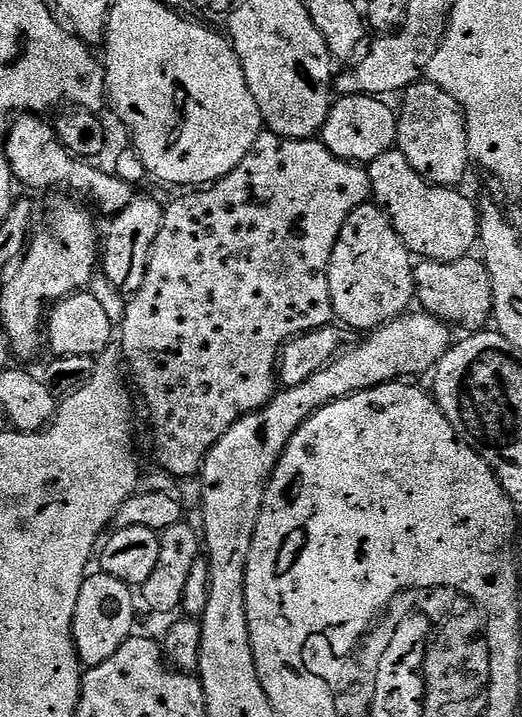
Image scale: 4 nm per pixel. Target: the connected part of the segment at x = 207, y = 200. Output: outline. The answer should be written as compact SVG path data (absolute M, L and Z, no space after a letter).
M264 130L264 131L261 131L261 133L260 133L260 136L259 136L259 137L258 137L258 139L256 139L256 141L255 141L255 142L254 142L254 146L253 146L253 147L252 147L252 148L251 148L251 149L250 149L250 151L249 151L249 152L248 152L248 153L247 153L247 154L246 154L246 158L242 158L242 162L238 162L238 166L234 166L234 170L230 170L230 174L226 174L226 175L225 175L225 176L224 176L224 177L222 177L222 178L221 178L221 180L218 180L218 181L216 181L216 183L215 183L215 184L213 184L213 185L211 185L211 186L204 186L204 187L201 187L201 188L200 188L200 189L199 189L199 190L188 190L188 191L185 191L185 192L188 192L188 193L186 193L186 194L185 194L185 196L180 196L180 197L178 197L178 198L177 198L177 200L176 200L176 201L174 201L174 202L173 202L173 204L172 204L172 205L171 205L171 204L170 204L170 203L169 203L169 204L168 204L168 205L167 205L167 207L165 207L165 210L164 210L164 221L163 221L163 222L162 222L162 230L158 230L158 238L157 238L157 239L156 239L156 241L155 241L155 242L154 242L154 246L153 246L153 247L152 247L152 253L151 253L151 254L150 254L150 262L149 262L149 263L148 263L148 269L147 269L147 270L146 270L146 278L145 278L145 279L144 279L144 281L143 281L143 282L142 282L142 286L141 286L141 287L140 287L140 288L139 288L139 290L138 290L138 291L137 291L137 292L134 292L134 293L131 293L131 295L129 295L129 296L128 296L128 297L127 297L127 300L128 300L128 305L126 305L126 306L125 306L125 308L124 308L124 317L122 317L122 318L121 318L121 320L120 320L120 317L119 317L119 320L118 320L118 347L119 347L119 349L120 349L120 351L121 351L121 353L122 353L122 360L123 360L123 363L124 363L124 364L125 364L125 365L126 365L126 368L127 368L127 371L128 371L128 372L129 372L129 373L130 373L130 380L131 380L131 383L132 383L132 384L133 384L133 385L134 385L134 388L135 388L135 384L134 384L134 383L136 383L136 388L137 388L137 389L136 389L136 388L135 388L135 391L136 391L136 392L137 392L137 393L138 393L138 396L139 396L139 392L138 392L138 391L140 391L140 396L141 396L141 398L142 398L142 399L144 399L144 404L145 404L145 406L146 406L146 407L148 407L148 412L149 412L149 414L150 414L150 415L152 415L152 448L153 448L153 450L154 450L154 451L156 451L156 460L157 460L157 462L158 462L158 463L160 463L160 464L161 464L161 466L162 466L162 467L164 467L164 468L165 468L165 470L166 470L166 471L168 471L168 472L169 472L169 474L170 474L170 475L172 475L172 476L192 476L192 477L195 477L195 476L196 476L196 475L197 475L197 473L199 473L199 471L200 471L200 469L201 469L201 468L203 468L203 467L204 467L204 460L205 460L205 458L207 458L207 457L208 457L208 452L209 452L209 450L210 450L210 449L212 449L212 447L214 447L214 445L216 445L216 443L217 443L217 442L218 442L218 438L222 438L222 434L226 434L226 430L230 430L230 426L234 426L234 422L238 422L238 421L239 421L239 420L241 420L241 419L242 419L242 417L244 417L244 416L249 416L249 414L251 414L251 412L257 412L257 410L258 410L258 409L260 409L260 408L264 408L264 407L266 407L266 406L267 406L267 405L268 405L268 404L269 404L269 402L271 402L271 400L272 400L272 397L273 397L273 396L275 396L275 395L276 395L276 393L277 393L277 391L278 391L278 361L279 361L279 359L280 359L280 354L281 354L281 351L282 351L282 349L283 349L283 347L284 347L284 345L285 345L285 344L287 344L287 343L288 343L288 341L289 341L289 340L291 340L291 339L292 339L292 337L294 337L294 336L303 336L303 335L304 335L304 333L305 333L305 332L312 332L312 331L313 331L313 329L315 329L315 328L322 328L322 327L325 327L325 326L328 326L328 325L331 325L331 324L332 324L332 323L333 323L333 320L334 320L334 313L333 313L333 311L332 311L332 299L331 299L331 298L330 298L330 282L329 282L329 281L328 281L328 267L329 267L329 266L330 266L330 258L331 258L331 257L332 257L332 251L333 251L333 250L334 250L334 246L335 246L335 245L336 245L336 243L337 243L337 242L338 242L338 234L342 234L342 226L343 226L343 225L344 225L344 223L345 223L345 222L346 222L346 218L347 218L347 217L348 217L348 216L349 216L349 215L350 215L350 214L351 214L351 212L353 212L353 211L354 211L354 210L355 210L355 208L357 208L357 207L358 207L358 206L362 206L362 205L363 205L363 204L367 204L367 203L369 203L369 200L370 200L370 197L371 197L371 196L372 196L372 179L371 179L371 178L369 178L369 177L368 177L368 169L367 169L367 167L364 167L364 166L361 166L361 165L360 165L360 164L359 164L359 163L356 163L356 162L353 162L353 161L351 161L351 160L343 160L343 159L342 159L342 158L341 158L341 156L335 156L335 154L333 154L333 152L332 152L332 151L331 151L331 150L329 150L329 149L328 149L328 148L327 148L327 146L326 146L326 145L325 145L325 144L324 144L324 143L323 143L323 142L321 142L321 141L320 141L320 140L319 140L319 139L316 139L316 138L313 138L313 139L311 139L311 140L291 140L291 139L290 139L290 138L286 138L286 137L285 137L285 136L279 136L279 135L278 135L278 134L274 134L274 133L273 133L273 132L270 132L270 131L267 131L267 130Z

